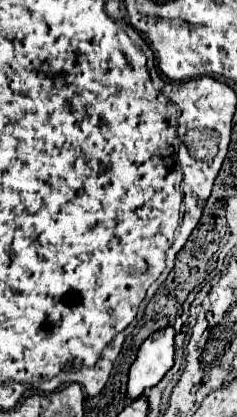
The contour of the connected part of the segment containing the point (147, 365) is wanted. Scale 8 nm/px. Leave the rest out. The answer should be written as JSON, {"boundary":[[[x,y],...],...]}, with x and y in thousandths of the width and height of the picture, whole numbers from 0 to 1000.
{"boundary":[[[696,784],[603,818],[578,861],[544,885],[544,957],[578,957],[612,933],[654,928],[730,880],[730,808],[738,789]]]}

